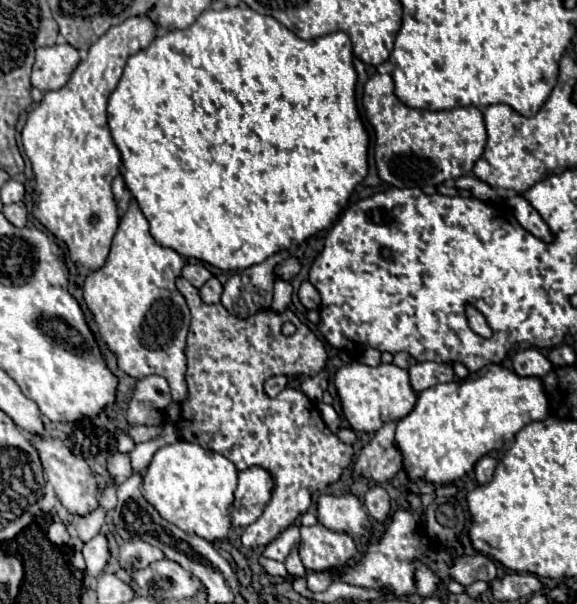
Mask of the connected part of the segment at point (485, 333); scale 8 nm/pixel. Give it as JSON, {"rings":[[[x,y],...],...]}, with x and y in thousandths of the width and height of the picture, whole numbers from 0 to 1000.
{"rings":[[[816,503],[808,505],[808,523],[811,526],[815,543],[837,560],[849,560],[854,553],[846,540],[839,523],[828,517]]]}

